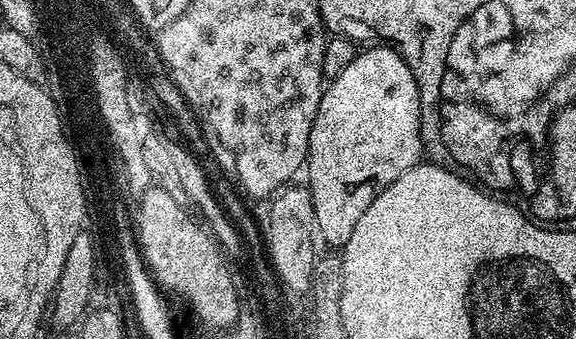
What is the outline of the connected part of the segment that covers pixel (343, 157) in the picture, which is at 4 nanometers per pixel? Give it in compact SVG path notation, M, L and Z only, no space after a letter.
M370 46L365 50L359 51L355 60L341 72L335 80L329 81L325 85L322 93L322 101L318 107L318 113L314 119L312 126L312 134L310 135L310 152L306 156L304 165L305 175L310 175L308 189L314 207L314 226L317 235L326 244L331 244L331 249L341 250L345 248L348 238L352 238L352 230L356 230L356 222L360 222L360 217L364 215L364 210L368 210L368 206L372 206L372 202L383 192L388 186L392 186L392 182L396 182L396 178L400 178L400 174L404 174L408 170L412 170L424 156L422 147L422 119L420 118L420 102L418 97L418 87L416 86L416 78L412 78L412 70L408 70L408 66L402 60L399 52L394 51L390 46Z

